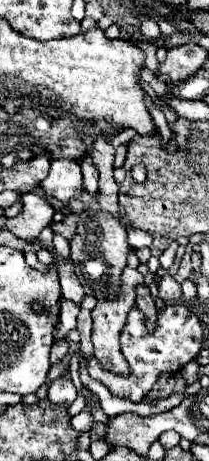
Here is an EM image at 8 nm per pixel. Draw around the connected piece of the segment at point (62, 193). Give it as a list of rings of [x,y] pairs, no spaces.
[[[54,159],[50,163],[50,173],[44,181],[40,181],[40,187],[60,199],[60,201],[70,201],[72,197],[82,195],[82,173],[80,165],[74,159]]]

